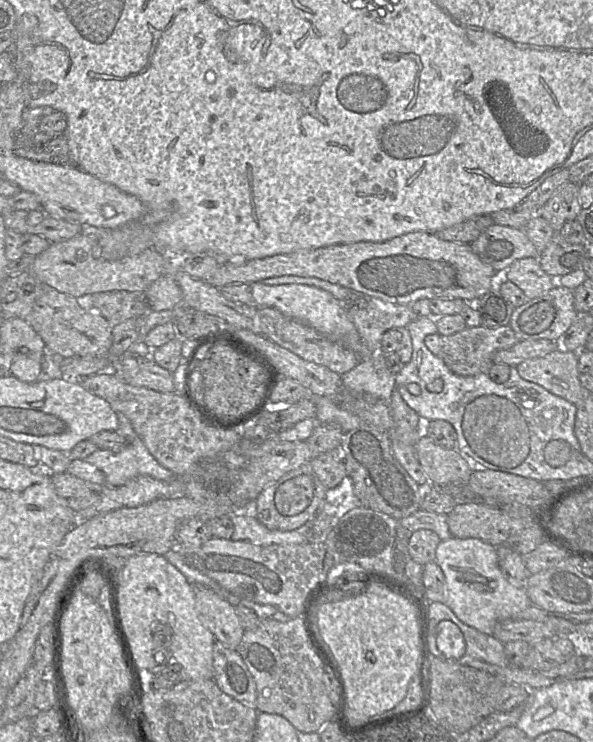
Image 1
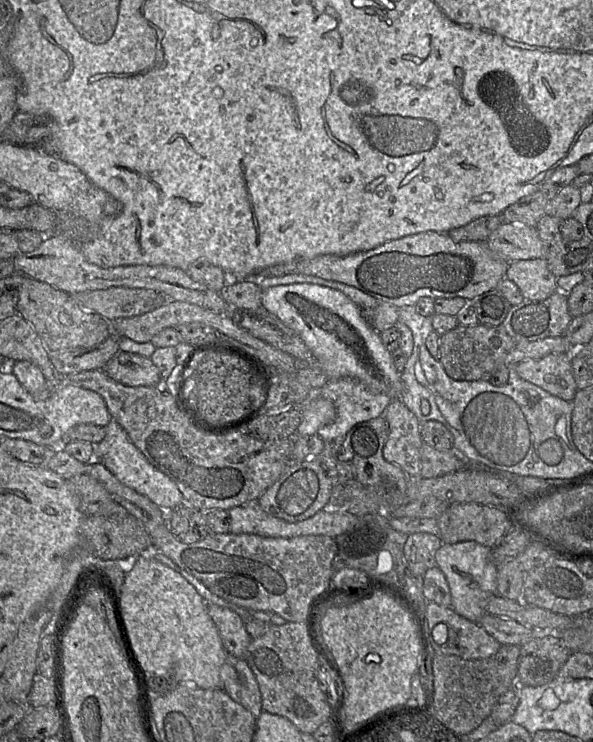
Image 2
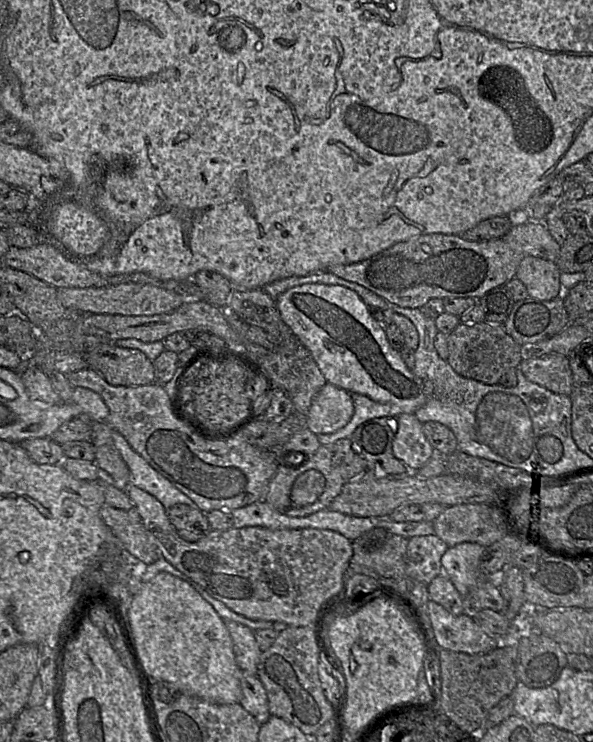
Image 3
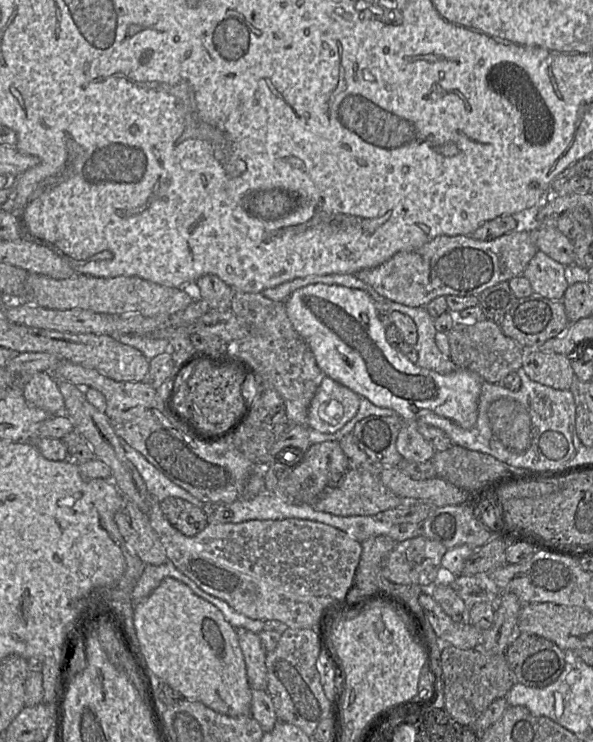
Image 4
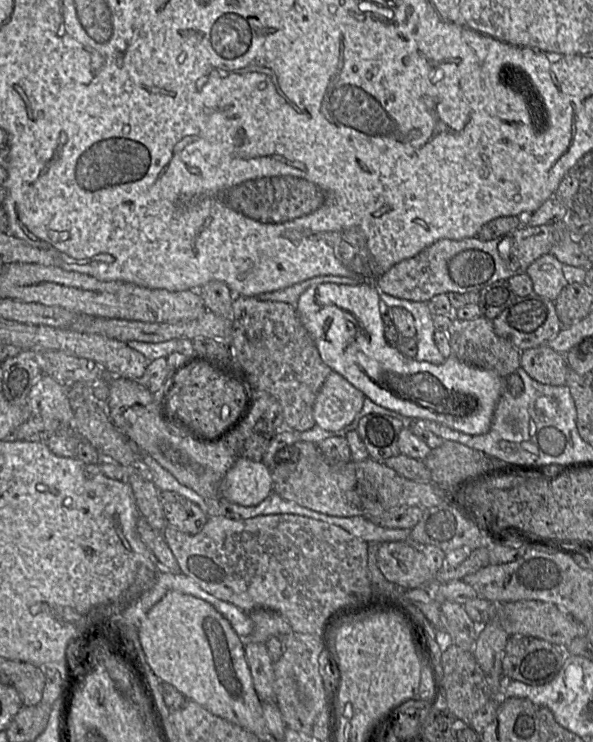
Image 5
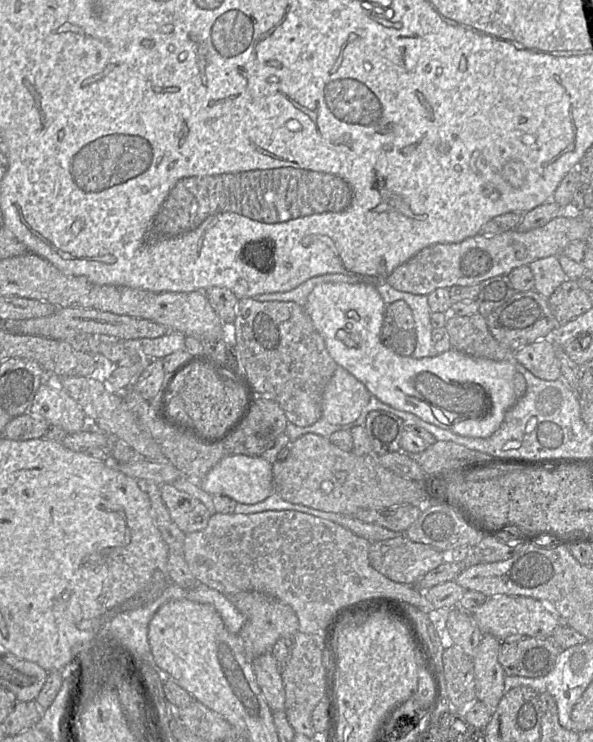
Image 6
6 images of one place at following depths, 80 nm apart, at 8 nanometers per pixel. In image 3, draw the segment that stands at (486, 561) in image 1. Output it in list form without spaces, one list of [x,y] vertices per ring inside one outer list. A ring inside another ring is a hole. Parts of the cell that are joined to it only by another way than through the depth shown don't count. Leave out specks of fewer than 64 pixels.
[[[462,542],[448,547],[441,557],[443,572],[463,598],[484,578],[480,572],[484,552],[485,547],[478,543]]]

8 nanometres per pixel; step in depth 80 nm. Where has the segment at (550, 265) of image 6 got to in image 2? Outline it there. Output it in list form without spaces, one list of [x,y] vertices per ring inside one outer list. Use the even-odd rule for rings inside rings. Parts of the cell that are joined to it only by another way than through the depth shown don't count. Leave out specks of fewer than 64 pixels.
[[[545,258],[516,260],[508,263],[505,278],[514,282],[523,297],[543,300],[557,291],[557,277],[550,272]]]

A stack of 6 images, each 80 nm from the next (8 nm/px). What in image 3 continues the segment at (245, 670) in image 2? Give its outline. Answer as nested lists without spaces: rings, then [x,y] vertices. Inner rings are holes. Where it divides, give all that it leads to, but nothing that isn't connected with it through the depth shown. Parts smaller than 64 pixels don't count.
[[[242,671],[242,699],[240,705],[249,712],[259,724],[268,721],[271,714],[268,707],[266,690],[257,675],[249,675]]]

